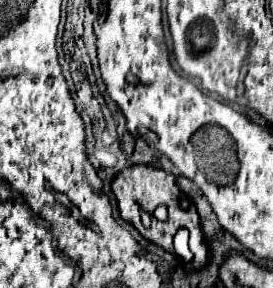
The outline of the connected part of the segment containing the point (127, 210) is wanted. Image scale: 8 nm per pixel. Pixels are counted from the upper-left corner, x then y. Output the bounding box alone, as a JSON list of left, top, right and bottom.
[112,165,210,271]

